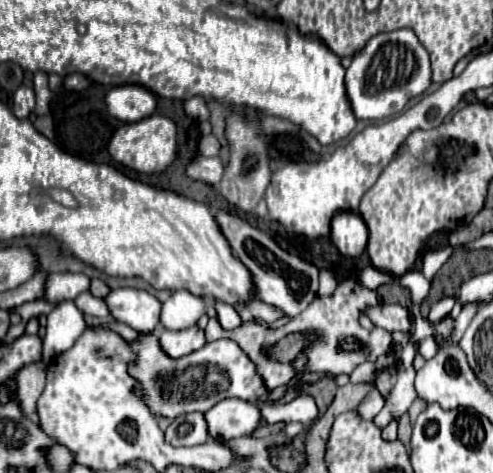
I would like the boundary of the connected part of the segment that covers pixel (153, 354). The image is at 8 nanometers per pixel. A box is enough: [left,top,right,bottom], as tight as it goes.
[128,331,272,419]

